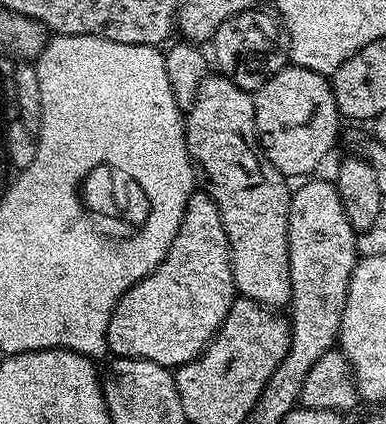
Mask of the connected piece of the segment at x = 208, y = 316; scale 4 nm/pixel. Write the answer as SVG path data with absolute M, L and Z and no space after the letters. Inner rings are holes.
M197 188L193 190L190 200L186 204L186 212L182 216L182 224L178 228L178 236L174 236L174 240L166 252L166 256L160 261L158 268L154 268L154 272L150 272L145 278L138 280L138 284L134 284L124 293L122 300L118 300L118 304L110 316L110 324L108 325L108 349L118 358L141 358L142 360L150 360L154 364L169 368L186 364L190 360L197 358L208 347L209 342L212 341L215 334L220 331L220 325L226 320L226 316L230 312L237 294L238 291L232 279L232 261L230 260L230 252L228 251L228 241L226 240L226 232L222 228L222 216L218 212L218 204L214 204L214 200L205 190Z

